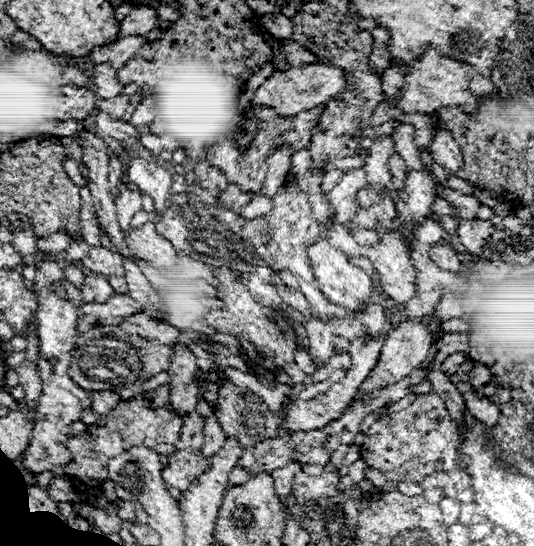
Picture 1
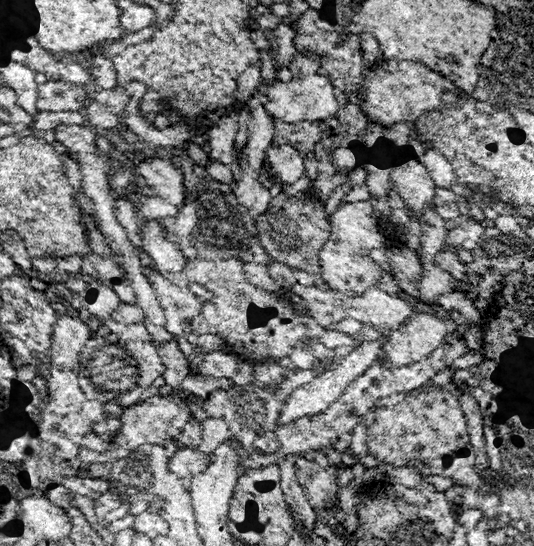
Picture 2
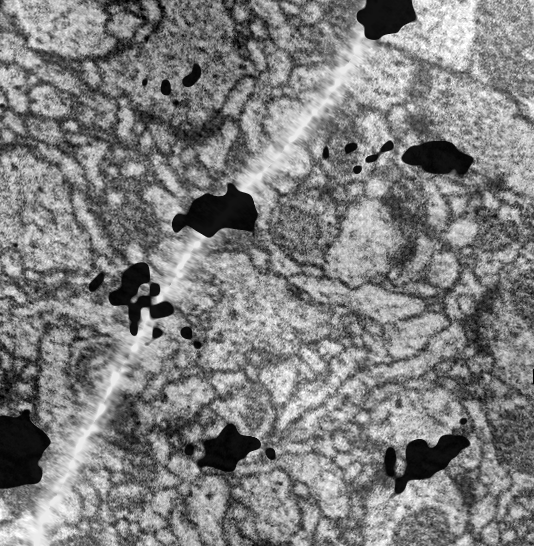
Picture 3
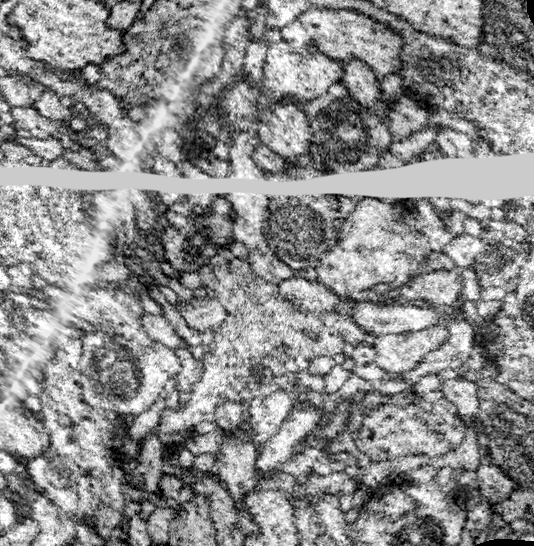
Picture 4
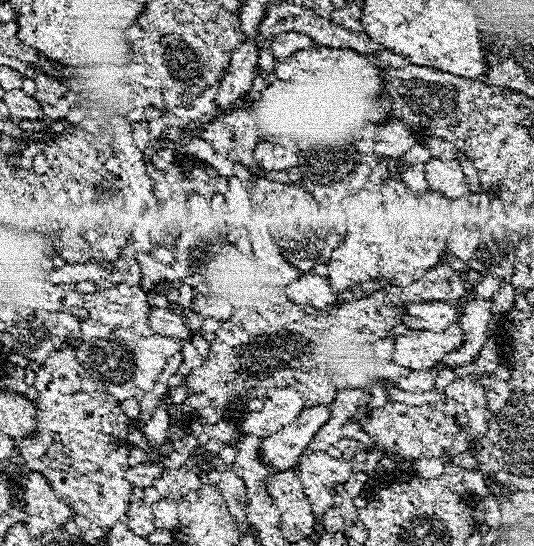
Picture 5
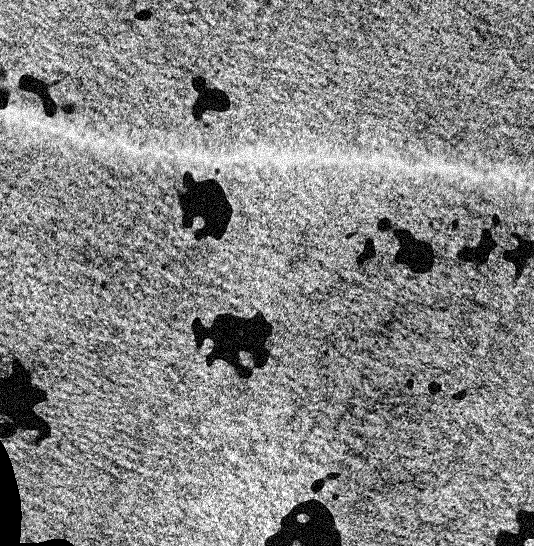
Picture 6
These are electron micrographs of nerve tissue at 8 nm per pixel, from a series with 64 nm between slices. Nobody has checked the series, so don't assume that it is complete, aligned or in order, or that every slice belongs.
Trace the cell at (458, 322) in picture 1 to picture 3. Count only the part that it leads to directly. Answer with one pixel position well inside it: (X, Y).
(404, 339)

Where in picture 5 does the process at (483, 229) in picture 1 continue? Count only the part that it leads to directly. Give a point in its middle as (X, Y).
(464, 246)

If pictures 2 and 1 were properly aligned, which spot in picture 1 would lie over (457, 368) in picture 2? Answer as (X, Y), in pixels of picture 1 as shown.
(445, 372)

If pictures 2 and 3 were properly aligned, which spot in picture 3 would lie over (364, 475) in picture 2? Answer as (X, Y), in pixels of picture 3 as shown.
(374, 468)

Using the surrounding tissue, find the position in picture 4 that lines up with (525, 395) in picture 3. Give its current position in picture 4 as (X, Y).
(525, 403)

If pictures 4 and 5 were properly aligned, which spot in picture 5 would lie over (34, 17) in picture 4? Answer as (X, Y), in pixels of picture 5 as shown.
(25, 5)

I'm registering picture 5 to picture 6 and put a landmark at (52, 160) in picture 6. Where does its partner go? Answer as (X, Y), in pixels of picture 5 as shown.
(36, 177)

